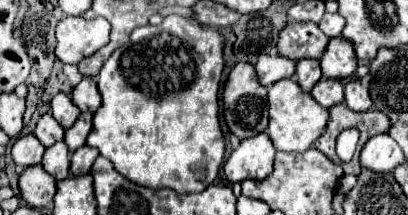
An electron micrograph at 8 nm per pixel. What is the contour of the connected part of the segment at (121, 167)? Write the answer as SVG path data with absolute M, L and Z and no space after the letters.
M167 16L163 24L159 26L141 26L131 32L131 38L127 44L117 48L109 60L101 66L101 72L97 76L97 86L103 96L101 108L93 116L93 132L87 136L87 144L91 148L97 148L101 156L111 160L117 172L121 172L125 178L129 178L135 184L149 186L149 188L173 188L179 194L189 194L189 192L203 192L209 184L215 182L219 168L223 164L223 154L225 154L225 140L223 132L219 126L219 102L217 102L217 92L219 92L219 82L221 82L221 72L223 72L223 38L217 30L211 30L207 26L199 26L197 22L189 22L179 16Z

